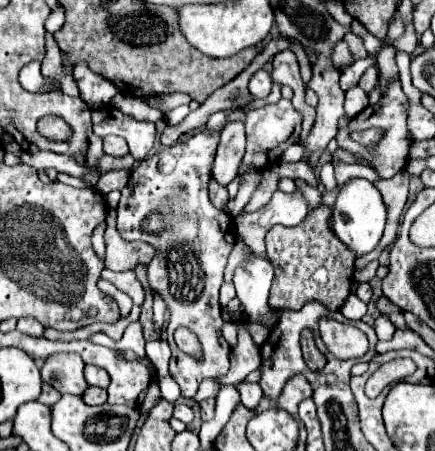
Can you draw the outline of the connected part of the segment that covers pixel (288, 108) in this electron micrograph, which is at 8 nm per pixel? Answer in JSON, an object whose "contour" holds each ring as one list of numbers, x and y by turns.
{"contour":[[282,99,276,105,264,105,260,109,250,111,248,115,242,115,240,111,232,111,230,113,230,121,236,119,244,119,246,123,246,155,244,155,244,165,254,165,254,167,268,167,274,161,280,159,280,155,294,143,298,143,298,135,300,135,300,123,302,123,302,115,292,107,290,101]]}

